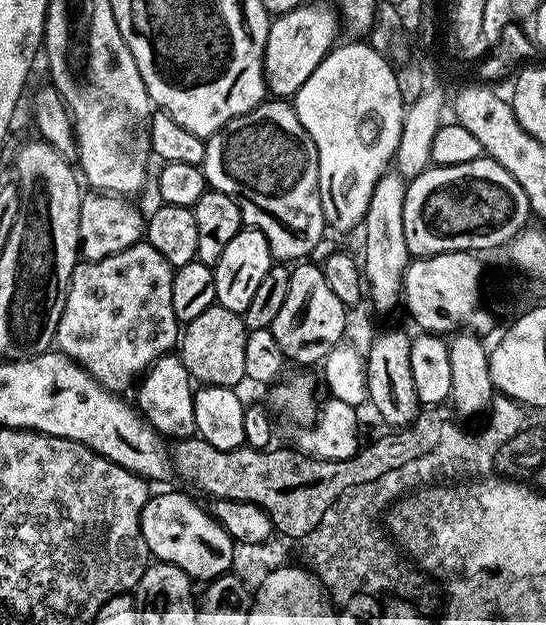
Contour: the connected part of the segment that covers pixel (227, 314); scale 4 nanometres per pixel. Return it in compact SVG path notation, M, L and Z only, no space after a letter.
M214 303L199 318L188 321L179 336L179 355L183 366L198 385L214 384L233 388L245 380L243 353L247 350L247 329L242 313Z

